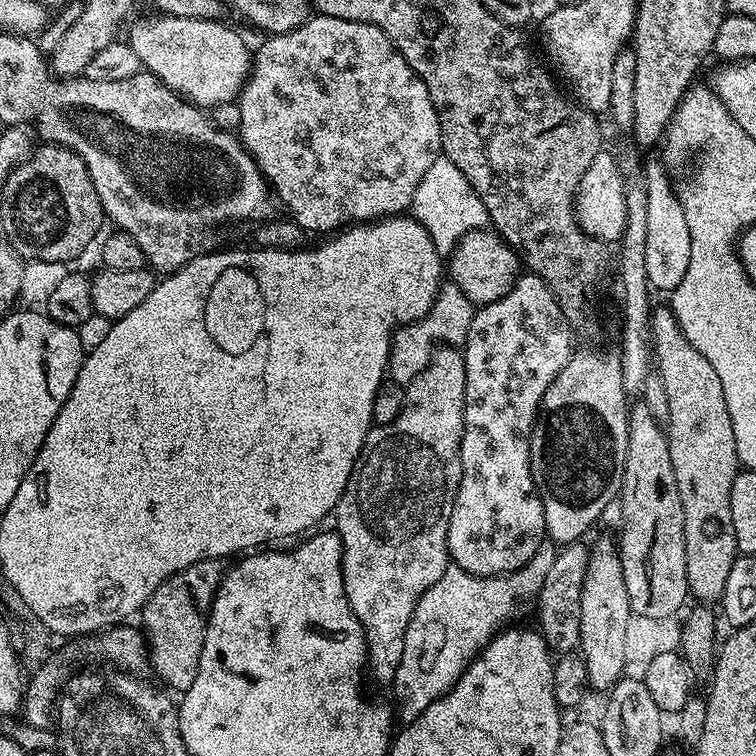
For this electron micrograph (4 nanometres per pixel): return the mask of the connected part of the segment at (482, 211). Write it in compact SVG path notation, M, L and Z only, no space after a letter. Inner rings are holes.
M443 154L436 159L434 166L430 166L430 170L426 170L422 182L418 182L410 215L423 226L426 234L430 234L442 258L450 257L460 239L468 232L489 227L486 206L482 206L478 194L474 194L462 170L458 170L458 166L454 166L454 162L447 160Z

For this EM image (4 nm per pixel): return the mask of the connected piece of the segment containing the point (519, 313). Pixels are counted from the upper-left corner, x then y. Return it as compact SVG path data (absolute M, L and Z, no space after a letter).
M524 274L517 279L512 289L504 297L476 308L474 318L470 322L470 334L462 345L462 355L466 366L466 390L464 391L464 437L460 447L460 461L462 462L462 478L458 486L458 494L454 498L454 506L450 514L450 526L448 527L448 554L451 563L464 572L475 576L507 576L517 572L534 558L534 554L545 543L544 511L540 495L536 492L534 478L530 474L530 442L528 436L536 421L536 414L540 410L540 400L546 394L550 382L554 382L556 375L566 366L566 362L572 357L574 345L572 345L574 329L562 314L554 294L542 282L542 278L531 274Z

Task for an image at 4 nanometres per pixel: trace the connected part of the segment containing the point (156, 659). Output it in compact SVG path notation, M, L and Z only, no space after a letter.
M223 559L194 562L158 586L139 613L138 620L141 620L139 623L148 642L151 671L156 671L169 684L169 689L177 688L177 693L182 694L194 686L194 678L198 678L208 614L212 611L212 603L224 580L225 571Z

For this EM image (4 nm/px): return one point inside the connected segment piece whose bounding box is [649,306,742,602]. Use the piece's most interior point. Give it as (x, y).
(700, 435)

